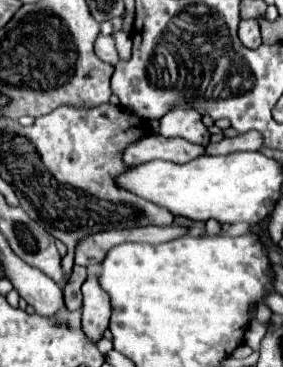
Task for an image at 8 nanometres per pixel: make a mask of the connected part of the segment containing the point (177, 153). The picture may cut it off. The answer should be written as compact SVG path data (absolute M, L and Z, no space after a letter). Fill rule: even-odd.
M149 134L137 144L131 144L123 152L123 160L129 166L151 160L169 160L169 162L189 162L205 154L205 146L185 142L183 138L165 138L161 134Z

